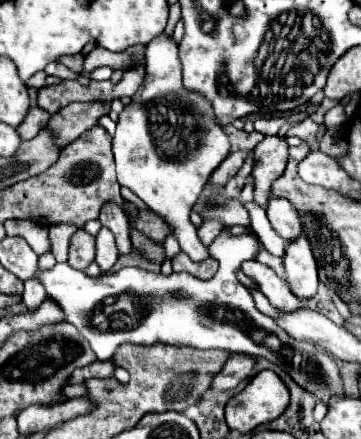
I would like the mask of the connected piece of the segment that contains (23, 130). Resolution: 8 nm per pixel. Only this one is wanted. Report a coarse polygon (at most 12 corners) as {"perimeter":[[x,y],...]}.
{"perimeter":[[38,105],[16,129],[26,141],[38,135],[50,121],[50,113]]}

